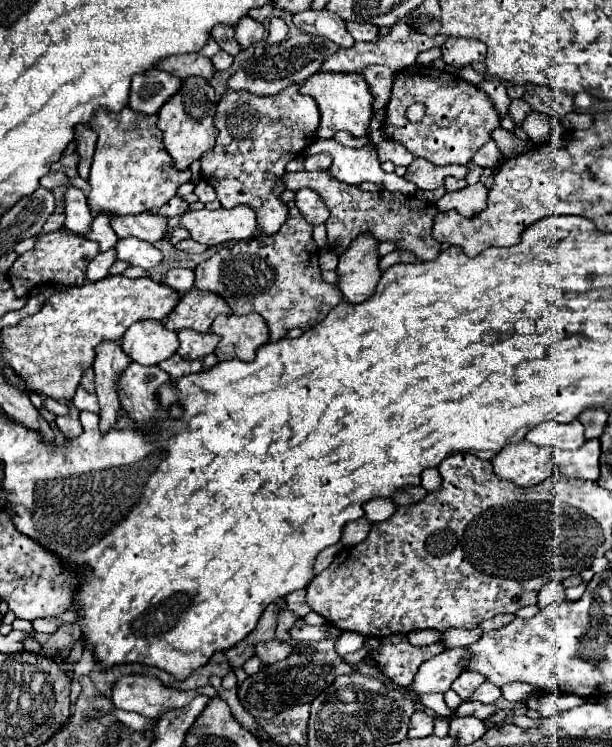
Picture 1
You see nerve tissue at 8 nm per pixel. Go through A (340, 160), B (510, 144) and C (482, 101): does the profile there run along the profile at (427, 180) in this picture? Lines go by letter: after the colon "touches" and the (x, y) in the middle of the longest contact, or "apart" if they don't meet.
A: touches (411, 182)
B: apart
C: touches (438, 164)

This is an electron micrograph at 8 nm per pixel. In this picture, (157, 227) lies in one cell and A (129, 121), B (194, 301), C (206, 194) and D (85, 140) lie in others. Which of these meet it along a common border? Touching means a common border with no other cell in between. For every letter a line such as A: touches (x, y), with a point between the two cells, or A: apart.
A: touches (131, 214)
B: apart
C: apart
D: apart

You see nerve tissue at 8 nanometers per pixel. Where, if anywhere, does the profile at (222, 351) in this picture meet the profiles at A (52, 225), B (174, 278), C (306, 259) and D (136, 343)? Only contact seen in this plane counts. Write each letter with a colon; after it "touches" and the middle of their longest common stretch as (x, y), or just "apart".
A: apart
B: apart
C: touches (259, 316)
D: apart

